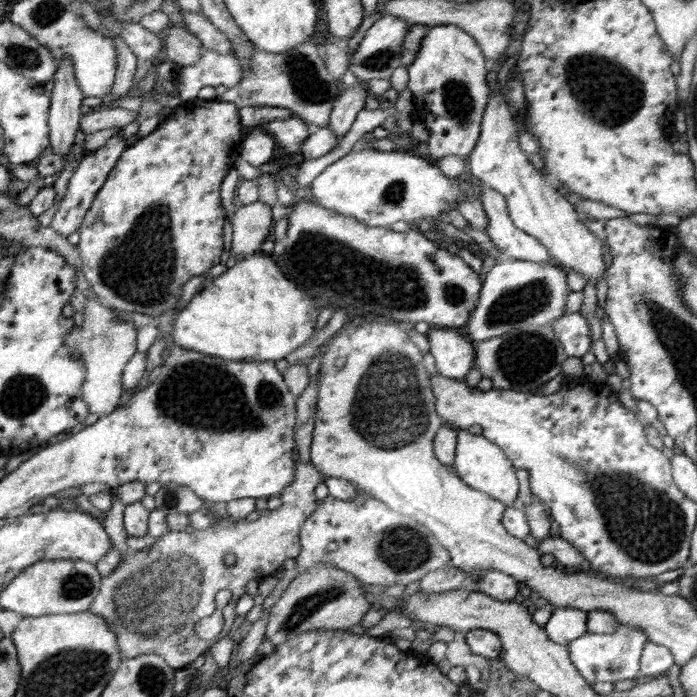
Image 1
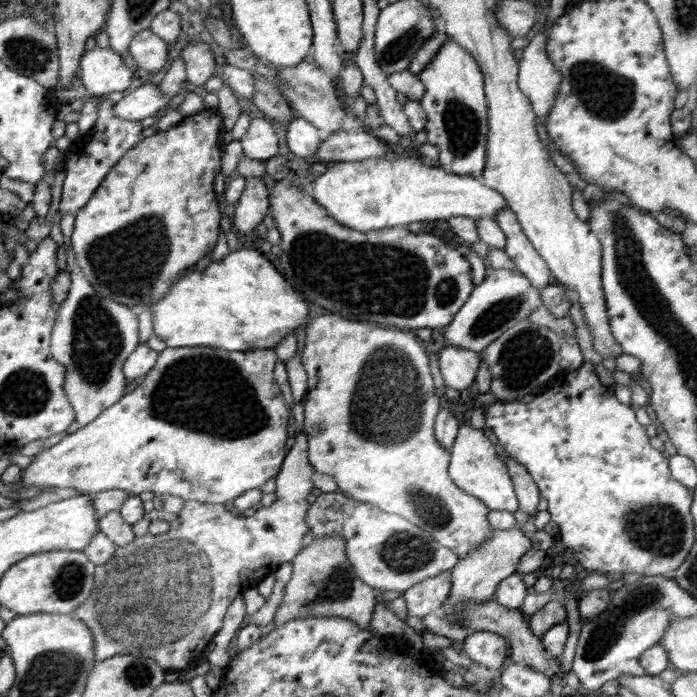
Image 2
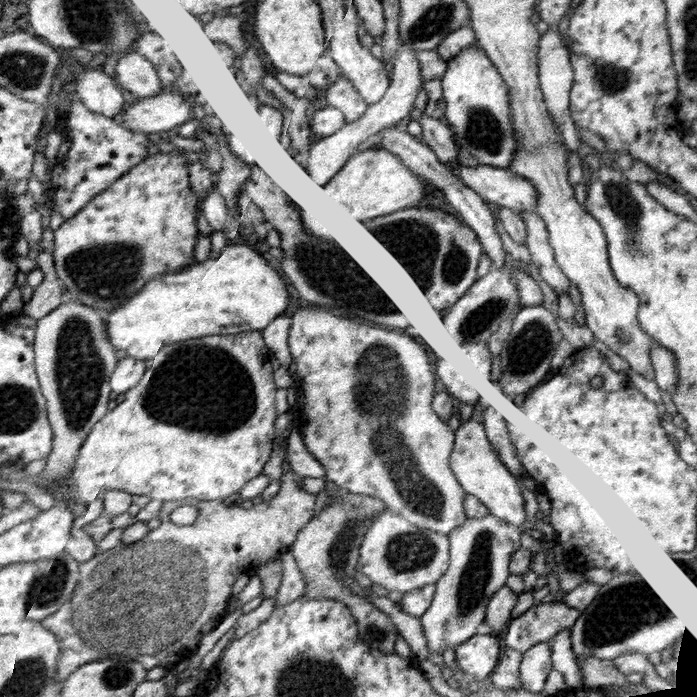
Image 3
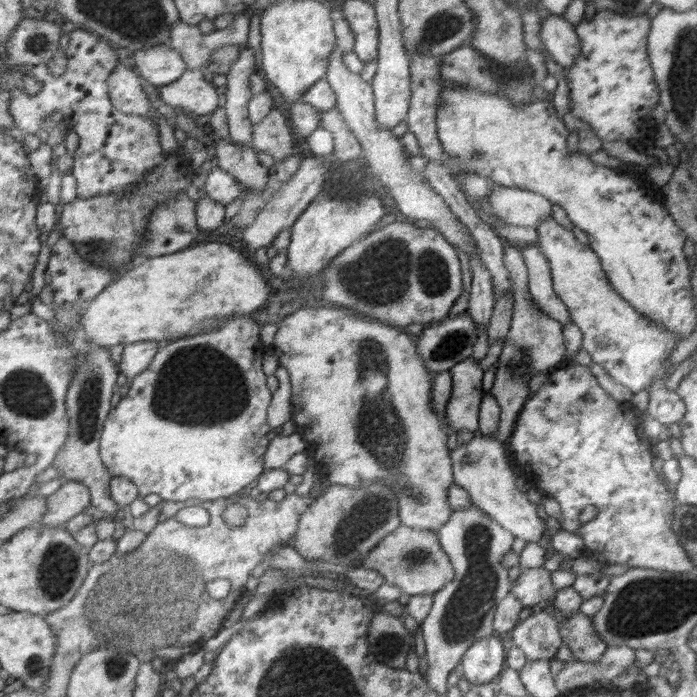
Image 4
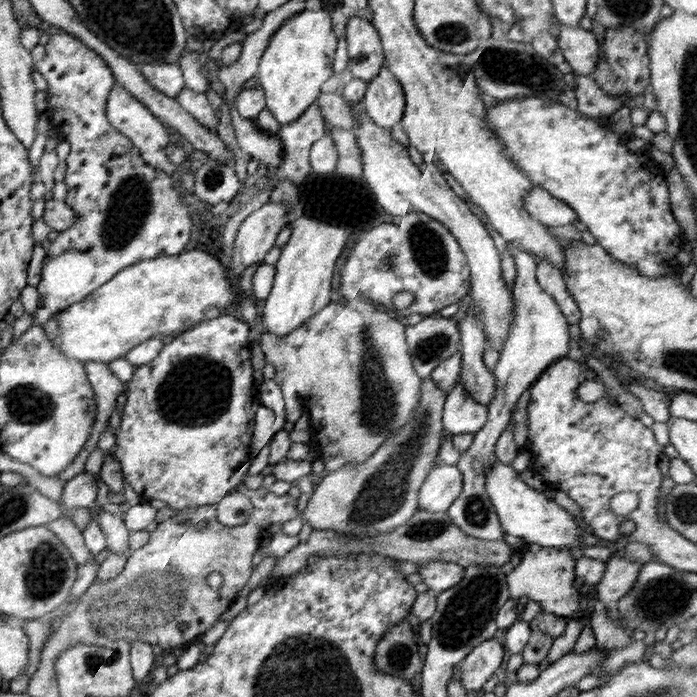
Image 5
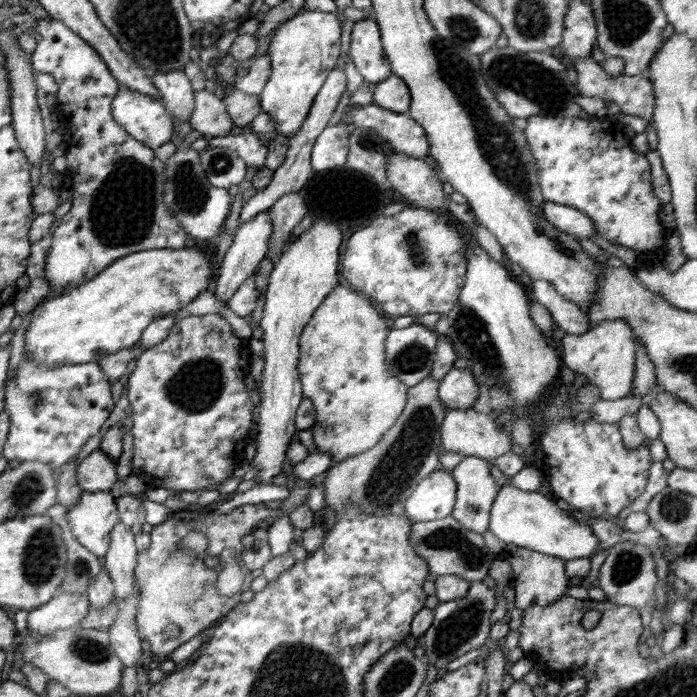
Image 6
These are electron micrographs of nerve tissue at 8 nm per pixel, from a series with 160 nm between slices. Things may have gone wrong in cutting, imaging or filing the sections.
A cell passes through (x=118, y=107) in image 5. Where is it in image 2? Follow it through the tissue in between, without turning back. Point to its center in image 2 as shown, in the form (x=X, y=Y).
(x=103, y=73)

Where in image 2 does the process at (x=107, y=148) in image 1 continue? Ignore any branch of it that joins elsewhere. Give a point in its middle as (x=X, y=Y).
(x=91, y=158)

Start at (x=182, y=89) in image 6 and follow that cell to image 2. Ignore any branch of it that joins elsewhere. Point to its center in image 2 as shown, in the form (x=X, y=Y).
(x=150, y=51)

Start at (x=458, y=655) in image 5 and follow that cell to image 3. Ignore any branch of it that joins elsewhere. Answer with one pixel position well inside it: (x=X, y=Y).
(x=481, y=552)

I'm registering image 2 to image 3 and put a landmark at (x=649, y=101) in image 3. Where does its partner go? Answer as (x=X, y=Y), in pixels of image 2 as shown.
(x=639, y=115)

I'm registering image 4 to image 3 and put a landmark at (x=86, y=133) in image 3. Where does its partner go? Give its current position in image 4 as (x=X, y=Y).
(x=100, y=116)

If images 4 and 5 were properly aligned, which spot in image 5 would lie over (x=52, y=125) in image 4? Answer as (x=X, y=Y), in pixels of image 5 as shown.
(x=48, y=132)

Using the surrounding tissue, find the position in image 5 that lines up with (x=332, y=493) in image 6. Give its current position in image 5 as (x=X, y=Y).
(x=336, y=486)

